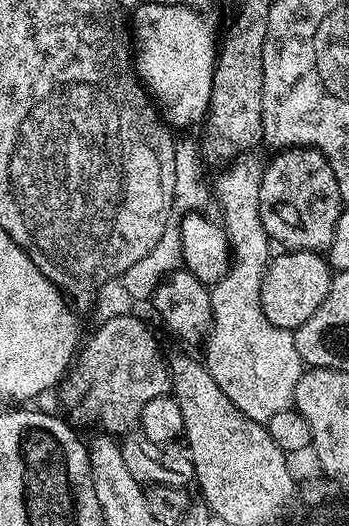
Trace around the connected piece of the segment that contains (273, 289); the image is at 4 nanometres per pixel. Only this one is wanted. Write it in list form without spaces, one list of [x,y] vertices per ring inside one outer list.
[[[281,251],[270,260],[269,270],[265,272],[261,288],[261,306],[263,315],[275,323],[275,327],[298,329],[315,311],[319,311],[319,303],[327,299],[331,266],[321,253],[311,251]]]

